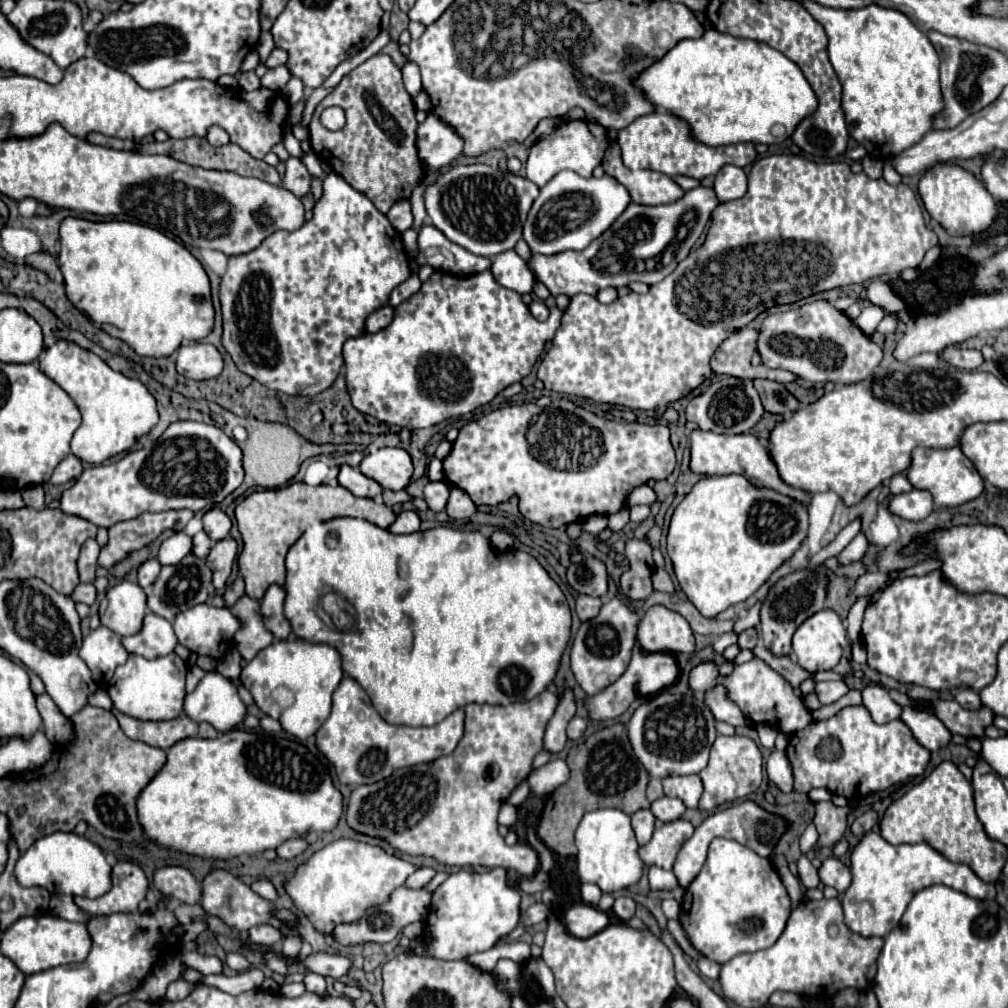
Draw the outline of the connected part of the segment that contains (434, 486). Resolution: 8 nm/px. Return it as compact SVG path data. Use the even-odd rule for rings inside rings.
M437 481L437 483L427 483L425 485L425 501L427 507L431 511L443 511L447 501L449 501L449 493L451 493L451 485L445 481Z

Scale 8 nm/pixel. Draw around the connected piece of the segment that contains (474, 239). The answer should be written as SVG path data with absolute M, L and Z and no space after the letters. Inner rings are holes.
M475 163L475 165L457 165L451 171L443 173L435 181L435 185L425 189L425 209L427 209L427 215L431 217L433 225L449 241L453 241L457 245L461 241L461 247L465 247L467 251L491 259L491 257L495 257L495 255L499 255L503 251L513 249L515 243L521 239L523 223L527 219L527 213L529 213L531 203L535 201L537 193L539 193L539 187L535 183L531 183L527 177L515 175L511 171L499 171L499 169L493 169L489 165L481 165L481 163ZM459 181L469 181L471 187L467 191L463 191L463 187L461 187L461 191L459 191Z

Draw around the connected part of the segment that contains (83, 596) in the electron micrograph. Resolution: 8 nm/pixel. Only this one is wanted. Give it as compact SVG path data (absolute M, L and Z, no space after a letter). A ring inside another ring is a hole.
M89 583L89 585L77 585L75 587L75 591L71 593L71 599L75 601L75 603L87 603L87 605L91 605L93 601L95 601L95 597L97 597L97 593L95 593L95 587Z

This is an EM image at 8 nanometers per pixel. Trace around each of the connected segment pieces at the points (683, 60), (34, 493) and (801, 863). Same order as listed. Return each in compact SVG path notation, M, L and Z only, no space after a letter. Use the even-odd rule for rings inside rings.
M705 29L699 39L681 39L659 61L651 63L639 75L631 77L631 85L639 89L643 97L655 105L655 109L665 109L671 115L687 121L691 127L691 137L709 147L741 141L767 145L782 142L788 137L785 127L791 133L797 123L817 107L817 97L803 77L801 69L781 51L761 41L719 33L717 29Z
M31 485L31 487L25 487L23 491L23 501L27 507L33 507L33 509L43 509L45 507L45 491L41 485Z
M803 853L797 861L799 867L799 879L807 889L815 889L819 885L819 877L817 877L817 869L811 865L811 861L807 859L807 855Z

